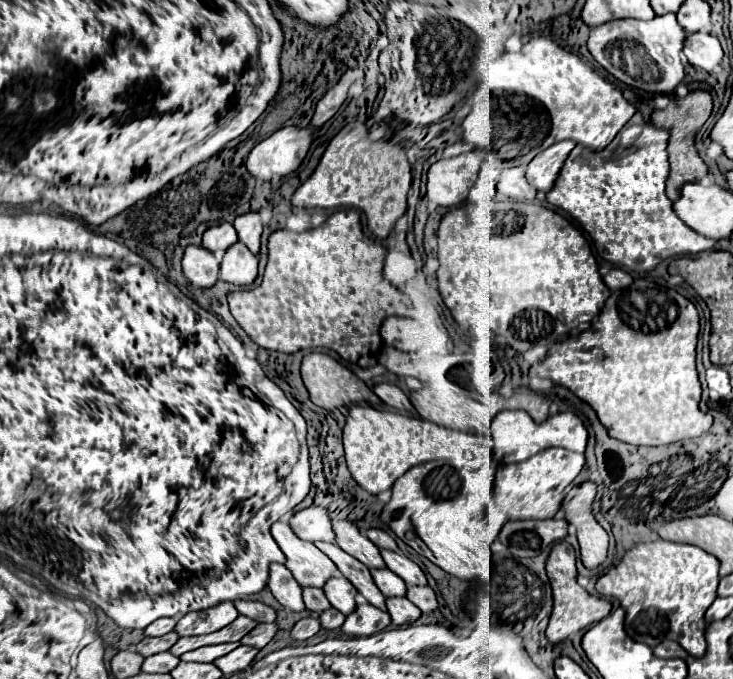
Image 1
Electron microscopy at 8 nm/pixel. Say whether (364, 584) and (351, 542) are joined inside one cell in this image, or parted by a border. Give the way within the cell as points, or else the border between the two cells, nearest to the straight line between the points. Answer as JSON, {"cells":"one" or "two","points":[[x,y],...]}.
{"cells":"two","points":[[336,543],[341,550],[353,555],[371,571]]}

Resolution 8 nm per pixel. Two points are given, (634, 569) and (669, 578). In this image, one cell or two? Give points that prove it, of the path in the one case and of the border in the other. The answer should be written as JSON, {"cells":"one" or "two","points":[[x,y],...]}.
{"cells":"one","points":[[638,568],[656,580]]}

